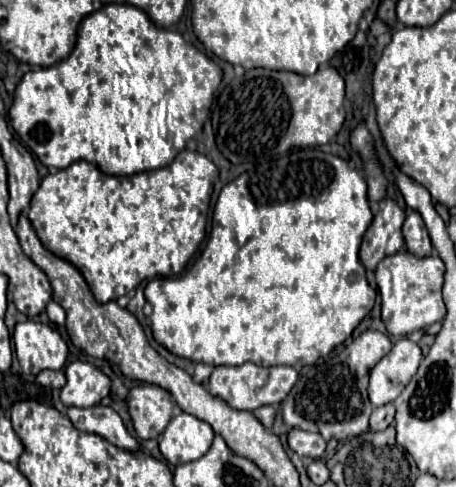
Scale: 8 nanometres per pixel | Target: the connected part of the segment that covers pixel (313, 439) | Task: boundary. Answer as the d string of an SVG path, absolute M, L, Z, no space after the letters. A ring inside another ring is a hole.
M291 429L289 431L289 447L301 455L301 457L311 457L311 459L321 459L325 453L325 439L319 433L309 433L301 429Z

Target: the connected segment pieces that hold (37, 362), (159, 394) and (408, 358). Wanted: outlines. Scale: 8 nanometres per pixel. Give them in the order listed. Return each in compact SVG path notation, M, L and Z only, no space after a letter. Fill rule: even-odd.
M25 321L17 323L13 331L15 355L25 373L41 373L45 369L63 369L67 363L69 347L53 325Z
M159 385L133 387L127 395L127 407L135 431L141 439L159 437L173 415L171 395Z
M399 339L393 349L371 369L369 399L373 407L391 403L401 395L409 379L417 373L423 355L411 339Z

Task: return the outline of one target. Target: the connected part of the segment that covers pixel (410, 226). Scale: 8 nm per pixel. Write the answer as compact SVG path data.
M419 213L407 215L407 219L403 223L403 237L405 237L407 249L417 257L425 257L433 251L431 241L429 241L429 233L427 233L425 223L421 221Z

